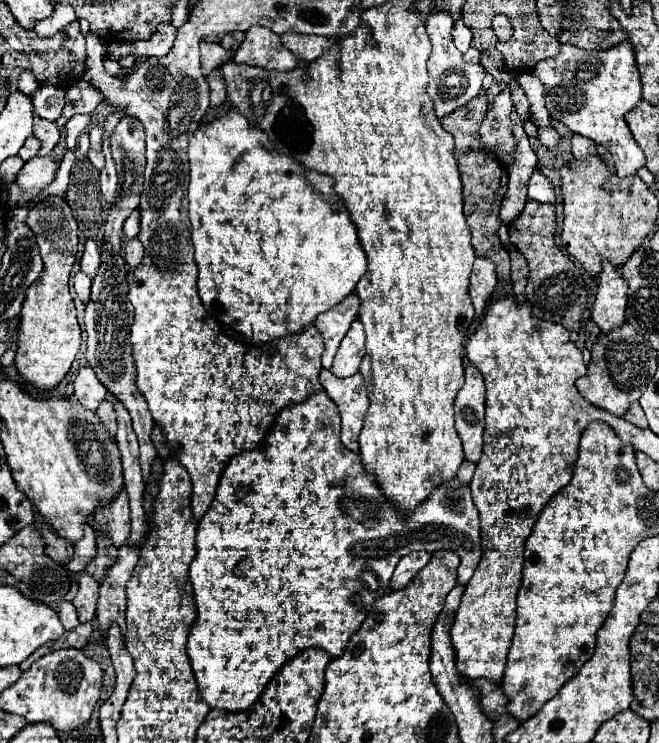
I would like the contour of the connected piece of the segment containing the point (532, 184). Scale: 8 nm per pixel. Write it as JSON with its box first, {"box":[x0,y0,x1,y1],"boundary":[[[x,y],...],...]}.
{"box":[527,172,555,204],"boundary":[[[533,172],[527,182],[527,200],[535,200],[539,204],[555,204],[555,190],[545,174]]]}

